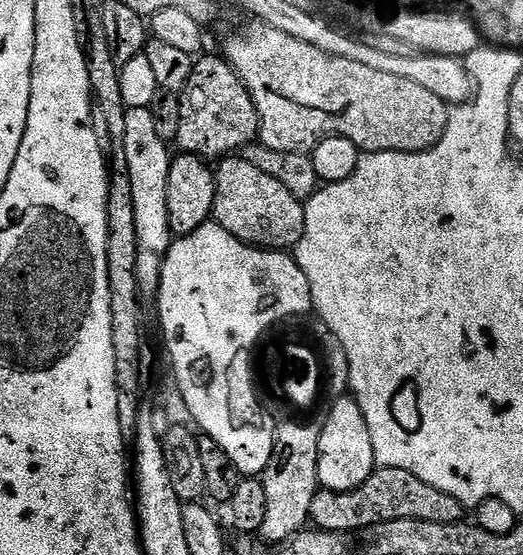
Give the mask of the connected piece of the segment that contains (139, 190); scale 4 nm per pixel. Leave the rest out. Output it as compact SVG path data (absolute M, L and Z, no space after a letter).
M147 107L128 108L126 113L126 137L122 144L128 162L128 176L134 197L134 221L138 225L138 281L140 294L144 297L155 296L160 289L162 265L174 242L170 229L170 213L166 209L166 181L170 177L173 156L168 155L169 144L158 137L154 129L154 117Z

